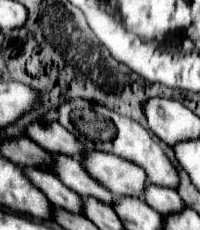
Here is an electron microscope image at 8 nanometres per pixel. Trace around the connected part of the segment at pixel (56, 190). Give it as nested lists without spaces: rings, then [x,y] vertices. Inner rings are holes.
[[[21,167],[25,177],[35,183],[35,187],[55,205],[55,207],[63,207],[71,213],[79,213],[79,195],[73,193],[71,189],[67,189],[53,173],[49,171],[41,171],[39,167]]]

